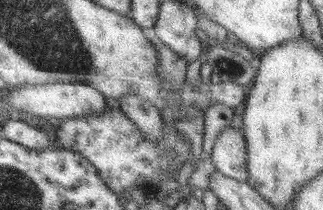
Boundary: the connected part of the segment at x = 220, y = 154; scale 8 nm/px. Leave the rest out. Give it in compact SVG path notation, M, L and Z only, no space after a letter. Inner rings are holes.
M229 127L218 134L212 159L216 170L224 176L248 183L248 139L242 127L238 130Z

